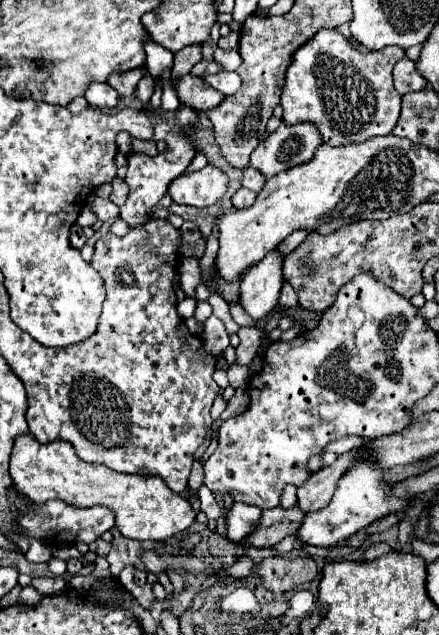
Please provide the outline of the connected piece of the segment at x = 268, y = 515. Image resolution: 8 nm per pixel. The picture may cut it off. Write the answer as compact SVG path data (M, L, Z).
M298 507L290 509L266 509L262 511L260 523L256 523L256 529L246 537L248 547L274 547L278 541L282 541L286 535L292 535L296 527L302 523L304 513Z

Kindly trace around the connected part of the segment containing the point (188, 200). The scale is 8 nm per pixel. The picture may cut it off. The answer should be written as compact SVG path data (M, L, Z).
M206 165L200 171L176 177L170 183L168 193L174 197L174 203L208 207L216 205L224 197L226 187L228 187L228 175L214 165Z

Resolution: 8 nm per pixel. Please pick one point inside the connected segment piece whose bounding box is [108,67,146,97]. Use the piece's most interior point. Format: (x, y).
(125, 83)

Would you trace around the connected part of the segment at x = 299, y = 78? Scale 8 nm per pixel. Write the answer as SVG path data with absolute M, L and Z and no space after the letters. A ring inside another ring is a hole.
M320 29L312 41L306 41L292 55L292 63L288 65L284 89L282 89L282 107L284 121L288 125L296 125L300 121L314 123L328 145L346 145L364 141L374 135L388 135L396 127L400 117L400 93L396 93L392 85L392 67L404 57L404 49L388 47L384 51L366 51L360 53L348 47L348 41L336 29Z

